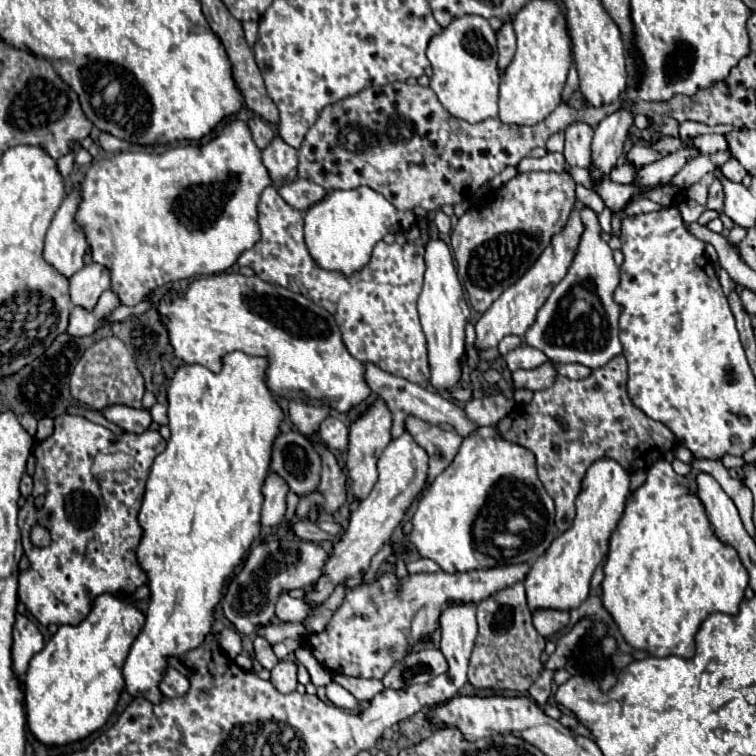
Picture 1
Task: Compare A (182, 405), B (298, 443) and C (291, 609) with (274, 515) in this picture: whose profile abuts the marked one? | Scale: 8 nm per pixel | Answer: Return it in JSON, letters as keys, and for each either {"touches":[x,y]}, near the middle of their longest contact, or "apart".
{"A":{"touches":[262,498]},"B":{"touches":[281,478]},"C":"apart"}

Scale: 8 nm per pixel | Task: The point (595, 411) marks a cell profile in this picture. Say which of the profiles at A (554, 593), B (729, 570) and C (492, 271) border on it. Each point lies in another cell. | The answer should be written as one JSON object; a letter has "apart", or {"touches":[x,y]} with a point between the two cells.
{"A":{"touches":[582,485]},"B":{"touches":[654,462]},"C":"apart"}

